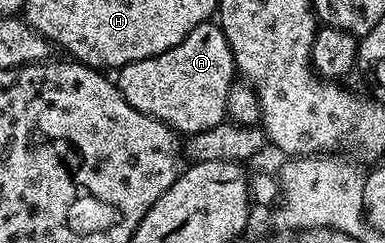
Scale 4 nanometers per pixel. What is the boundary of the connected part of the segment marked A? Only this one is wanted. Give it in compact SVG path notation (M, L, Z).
M208 22L193 26L189 34L177 46L157 54L153 58L145 58L137 62L129 62L118 69L117 83L125 102L133 106L133 110L141 110L141 114L149 114L149 118L157 118L162 124L174 128L176 133L190 134L209 130L213 126L227 120L225 98L229 98L229 86L237 79L233 50L219 29L218 23Z

